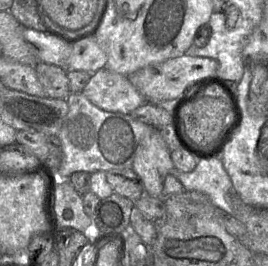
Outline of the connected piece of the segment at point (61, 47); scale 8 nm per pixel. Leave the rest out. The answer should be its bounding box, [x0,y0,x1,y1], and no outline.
[23,27,72,69]

